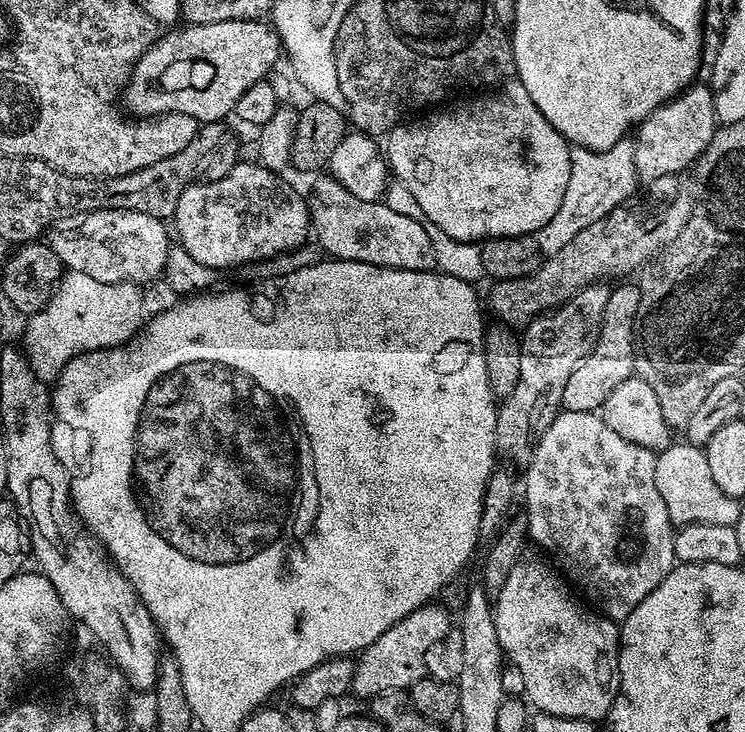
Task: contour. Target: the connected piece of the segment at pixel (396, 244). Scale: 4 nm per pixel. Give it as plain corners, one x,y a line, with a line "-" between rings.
330,174
316,179
320,178
312,184
312,196
307,197
308,215
314,240
316,236
329,257
398,270
431,272
436,268
434,246
430,246
430,238
421,221
406,218
382,202
354,198
354,194

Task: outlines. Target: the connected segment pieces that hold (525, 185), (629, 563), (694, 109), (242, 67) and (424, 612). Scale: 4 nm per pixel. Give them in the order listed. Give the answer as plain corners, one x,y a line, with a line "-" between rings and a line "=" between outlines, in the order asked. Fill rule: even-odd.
513,78
499,85
495,90
477,96
480,97
470,101
468,105
449,103
447,106
437,107
427,114
417,115
407,122
397,124
391,132
387,133
386,159
391,175
404,183
406,190
410,190
410,194
414,194
418,206
422,206
424,220
434,222
434,226
438,226
438,230
450,234
450,238
470,244
483,242
494,236
533,235
539,228
546,226
546,222
550,222
550,218
554,218
554,214
558,214
558,206
562,206
562,198
566,195
566,185
570,183
570,145
561,132
554,130
554,126
550,126
550,122
546,122
542,110
538,110
538,106
534,106
534,98
530,98
530,94
526,94
526,86
522,86
519,79
=
561,411
539,433
536,449
523,469
522,508
528,515
531,543
545,548
553,556
551,559
558,565
559,571
581,593
584,591
589,596
587,599
603,615
617,622
623,622
634,606
638,606
638,602
642,602
654,586
662,583
677,563
674,525
670,514
666,514
666,502
662,502
662,494
658,494
658,482
654,478
656,458
657,453
646,446
626,442
622,434
614,434
603,415
=
693,82
673,96
670,100
665,100
660,107
653,112
635,129
634,132
634,166
637,177
644,180
660,180
663,176
676,176
679,172
684,172
693,167
700,155
710,146
710,138
714,138
718,127
716,119
716,107
712,97
712,89
707,83
=
259,19
231,20
213,24
188,24
181,32
165,31
168,33
165,36
163,33
151,48
147,48
132,67
132,74
122,92
122,100
128,103
127,111
136,118
181,112
190,114
190,118
201,124
215,124
223,121
223,116
231,117
242,93
250,90
254,82
265,79
277,67
276,59
280,52
282,56
282,41
275,27
268,25
267,28
260,23
264,22
=
429,602
418,610
406,614
386,634
379,636
368,648
359,653
352,679
351,695
371,698
386,690
411,689
412,685
425,679
426,654
434,642
442,642
448,632
453,631
454,616
440,602

